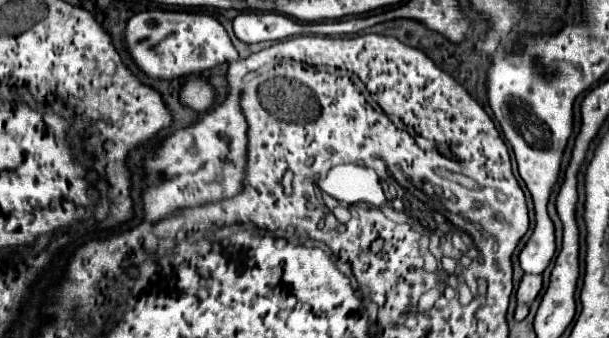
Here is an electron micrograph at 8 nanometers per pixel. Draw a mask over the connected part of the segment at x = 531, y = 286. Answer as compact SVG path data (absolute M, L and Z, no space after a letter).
M525 274L519 290L517 290L517 310L515 310L515 320L523 320L529 314L531 302L537 298L537 294L543 288L543 276L535 274Z

